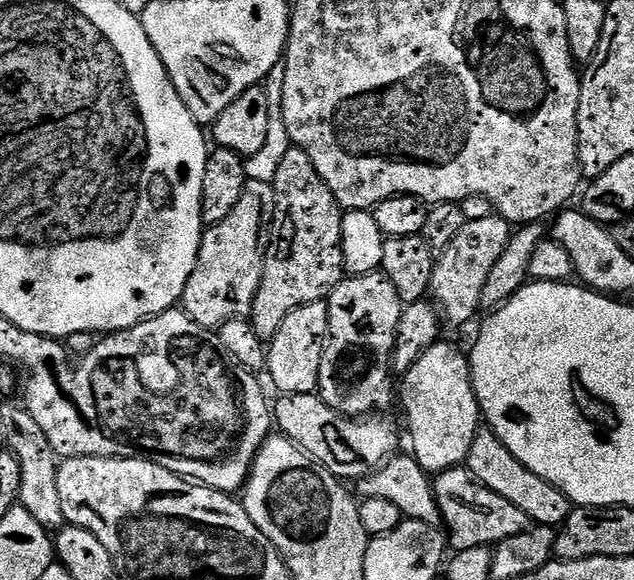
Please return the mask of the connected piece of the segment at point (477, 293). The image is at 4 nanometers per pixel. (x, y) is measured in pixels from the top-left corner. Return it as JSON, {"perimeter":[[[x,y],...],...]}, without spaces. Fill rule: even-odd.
{"perimeter":[[[494,212],[483,216],[483,220],[465,221],[455,240],[436,255],[429,288],[432,301],[448,325],[450,322],[453,326],[465,326],[479,314],[487,275],[495,268],[499,256],[503,256],[510,233],[511,223]]]}

